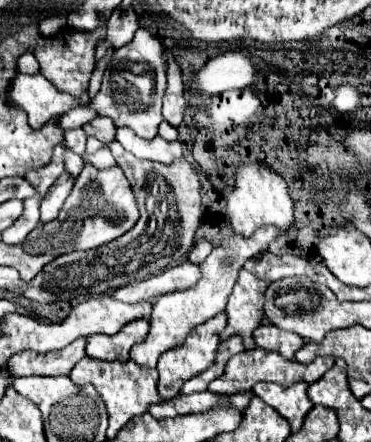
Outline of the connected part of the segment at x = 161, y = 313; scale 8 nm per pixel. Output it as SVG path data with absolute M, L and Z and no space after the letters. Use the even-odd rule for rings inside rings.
M266 227L266 229L258 229L252 237L244 239L242 235L234 235L230 239L226 239L220 247L216 247L206 261L200 265L202 267L202 277L200 281L186 289L186 291L176 291L176 293L166 293L160 295L154 303L152 315L148 317L150 323L150 331L146 335L146 339L142 339L138 345L134 345L134 349L130 349L130 357L138 363L138 365L148 365L148 367L156 367L158 357L164 351L176 349L178 345L182 345L182 341L186 341L186 337L192 333L192 329L196 325L200 325L202 321L208 321L210 317L218 315L224 311L226 301L228 301L228 293L234 287L234 281L238 279L238 271L244 267L244 263L254 257L260 251L268 249L268 243L272 239L278 237L278 229L274 227Z

